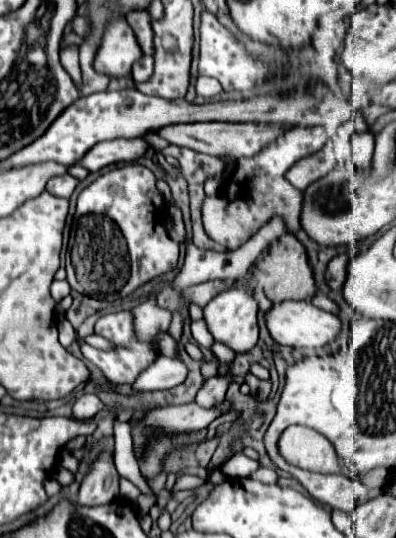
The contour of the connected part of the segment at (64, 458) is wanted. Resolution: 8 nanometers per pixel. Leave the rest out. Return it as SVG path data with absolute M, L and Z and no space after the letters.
M63 448L63 452L59 454L59 464L63 466L63 468L67 468L67 470L71 470L71 472L77 472L77 466L79 466L79 460L73 456L73 454L69 454L69 450L67 448Z

